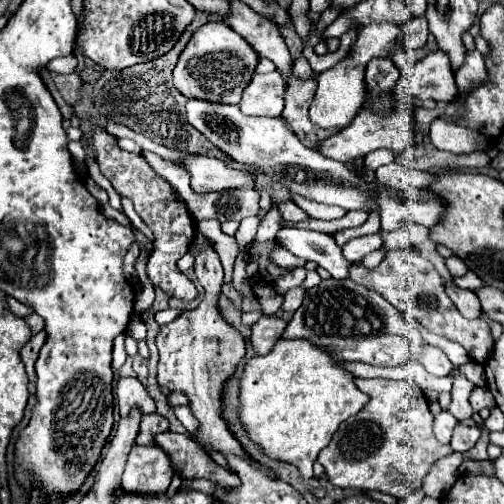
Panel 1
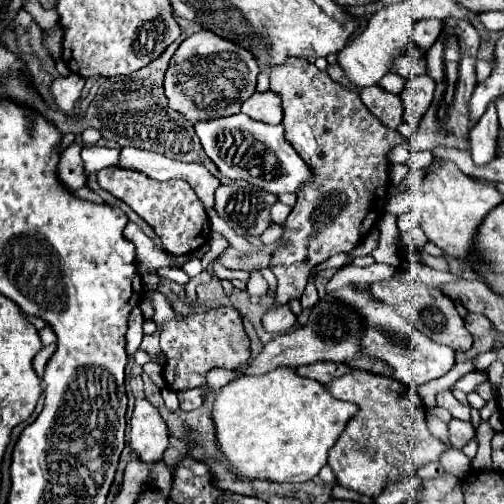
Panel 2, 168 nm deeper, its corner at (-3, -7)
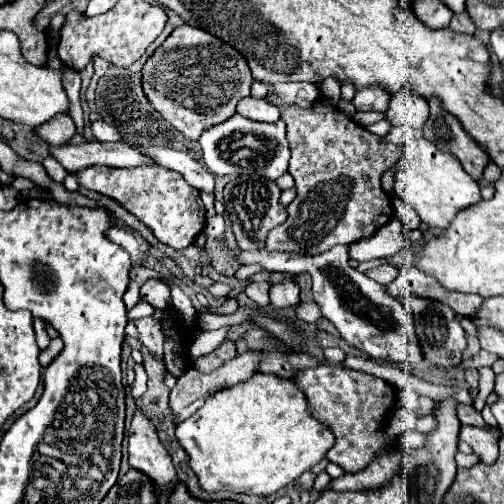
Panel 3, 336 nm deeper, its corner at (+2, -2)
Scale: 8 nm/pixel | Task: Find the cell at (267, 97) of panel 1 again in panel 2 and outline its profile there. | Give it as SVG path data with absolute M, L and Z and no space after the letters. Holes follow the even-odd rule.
M255 92L249 100L245 100L245 104L241 106L241 112L265 124L281 124L283 120L281 98L273 92L265 92L265 94Z

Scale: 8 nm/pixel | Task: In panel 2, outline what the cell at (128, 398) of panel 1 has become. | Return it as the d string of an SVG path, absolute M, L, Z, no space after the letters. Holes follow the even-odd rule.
M137 398L135 410L131 416L131 454L145 462L163 460L163 452L169 444L167 424L161 418L159 410L145 398Z

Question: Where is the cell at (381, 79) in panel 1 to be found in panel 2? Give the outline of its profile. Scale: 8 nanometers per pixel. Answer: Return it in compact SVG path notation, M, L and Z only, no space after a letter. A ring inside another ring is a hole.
M369 86L359 92L363 104L369 108L369 112L387 128L397 130L401 120L401 98L397 94L385 92L381 86Z

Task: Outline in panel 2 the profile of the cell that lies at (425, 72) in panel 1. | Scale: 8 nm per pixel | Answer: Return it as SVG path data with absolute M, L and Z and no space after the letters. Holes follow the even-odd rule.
M427 74L415 76L405 82L405 90L401 92L401 100L405 108L405 114L403 114L405 122L409 122L411 126L419 126L423 114L427 112L433 100L433 90L435 90L435 82Z

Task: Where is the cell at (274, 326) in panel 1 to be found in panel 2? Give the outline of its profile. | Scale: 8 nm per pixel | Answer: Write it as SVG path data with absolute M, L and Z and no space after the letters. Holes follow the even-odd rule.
M281 304L281 306L275 306L275 308L269 308L265 314L263 314L263 326L267 332L283 332L287 328L291 328L295 324L297 316L291 312L289 304Z

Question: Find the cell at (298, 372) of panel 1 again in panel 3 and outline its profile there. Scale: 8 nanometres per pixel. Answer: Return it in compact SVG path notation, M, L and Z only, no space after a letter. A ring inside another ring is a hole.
M256 373L248 381L216 391L208 401L188 419L176 427L180 445L190 455L190 465L206 491L234 491L248 495L270 495L290 481L300 477L304 471L320 463L326 451L334 445L334 435L326 423L314 419L308 411L308 399L300 393L294 379L280 379L278 375Z

